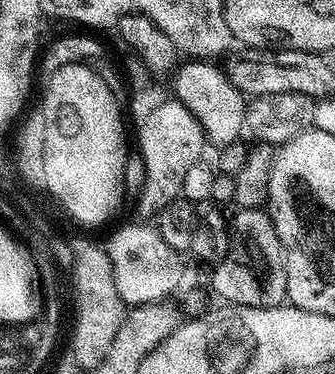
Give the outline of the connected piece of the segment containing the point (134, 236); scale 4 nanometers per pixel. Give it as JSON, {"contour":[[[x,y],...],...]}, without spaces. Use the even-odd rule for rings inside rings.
{"contour":[[[141,223],[145,225],[125,225],[122,229],[117,229],[109,237],[109,245],[107,244],[107,252],[111,259],[111,267],[115,275],[115,287],[119,291],[122,301],[126,306],[150,305],[156,301],[164,301],[172,298],[173,292],[181,285],[181,280],[185,277],[185,265],[182,254],[177,253],[167,243],[167,239],[163,239],[163,235],[156,227],[149,223]]]}

